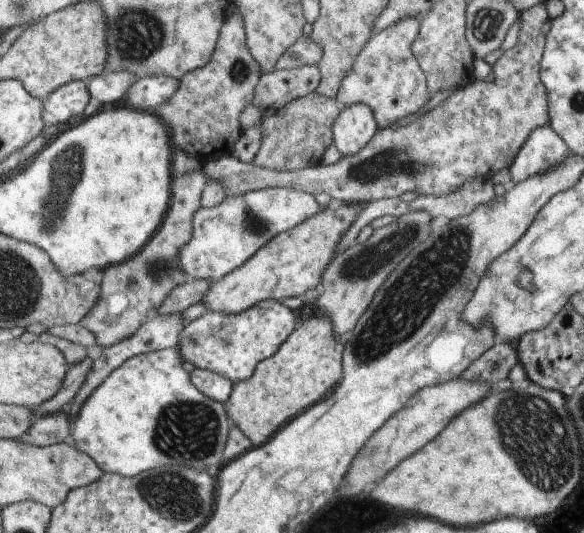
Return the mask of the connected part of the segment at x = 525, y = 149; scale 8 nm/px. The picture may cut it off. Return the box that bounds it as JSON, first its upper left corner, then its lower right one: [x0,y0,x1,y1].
[510,123,568,185]

